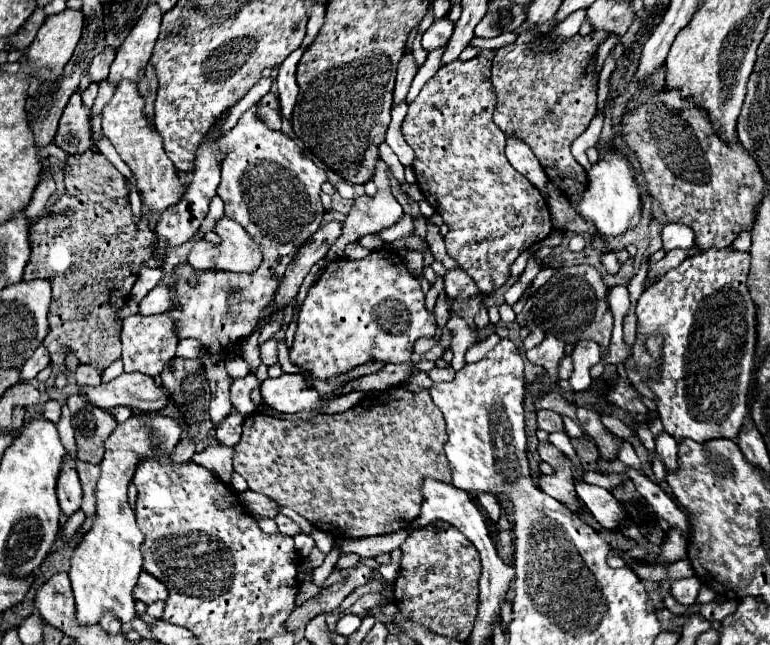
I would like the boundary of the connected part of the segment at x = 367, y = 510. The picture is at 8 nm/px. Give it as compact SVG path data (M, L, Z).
M395 386L385 392L367 394L367 398L345 414L319 414L309 420L279 420L255 412L245 418L241 442L235 446L233 466L253 492L261 492L281 506L287 506L307 518L315 528L335 540L355 540L365 536L391 534L419 516L421 480L437 478L451 482L449 462L443 452L447 426L441 410L431 400L429 390L411 392Z

